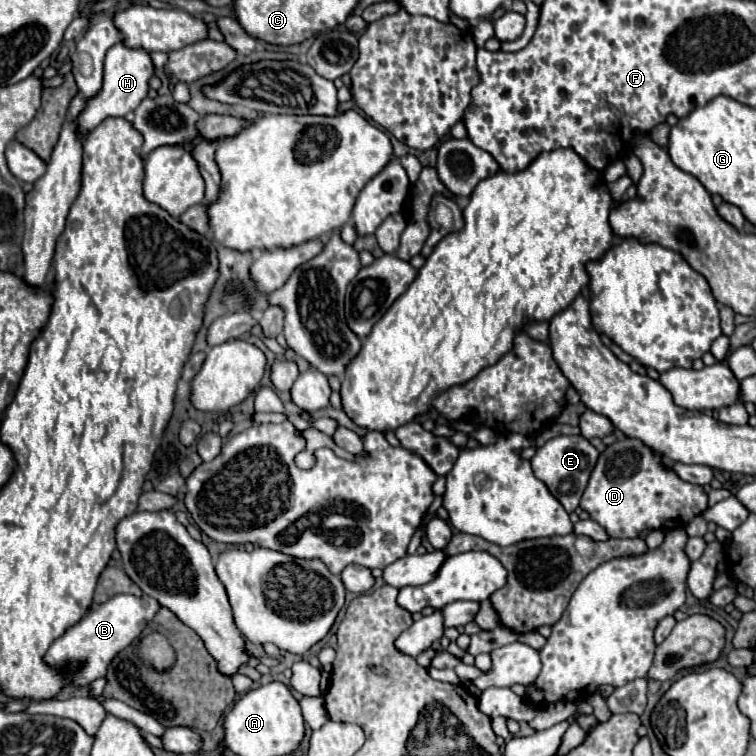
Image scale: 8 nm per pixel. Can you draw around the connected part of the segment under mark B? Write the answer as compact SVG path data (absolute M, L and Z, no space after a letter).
M114 595L106 603L98 605L98 609L92 609L82 621L78 621L74 627L70 627L60 639L56 639L56 643L52 643L52 647L48 649L44 661L52 667L64 667L68 663L86 661L86 665L76 671L72 683L74 685L88 685L90 681L106 675L108 663L124 647L128 647L134 639L140 637L140 633L144 631L144 627L156 615L158 609L160 609L160 605L156 603L156 599L152 599L148 595L142 595L142 597Z

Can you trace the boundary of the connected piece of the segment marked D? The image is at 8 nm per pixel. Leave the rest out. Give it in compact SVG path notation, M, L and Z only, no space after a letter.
M618 437L616 443L608 445L600 453L598 463L596 463L596 467L590 475L588 487L586 487L586 491L580 499L580 507L584 511L588 511L590 519L600 523L610 537L626 539L626 537L636 537L640 531L682 529L682 527L688 525L690 519L704 513L706 501L708 501L708 497L706 497L706 493L702 491L700 485L692 485L692 483L678 479L672 471L666 469L660 455L652 455L652 451L648 451L648 447L644 447L644 443L640 443L638 439Z

